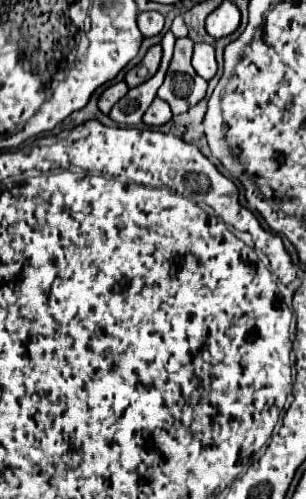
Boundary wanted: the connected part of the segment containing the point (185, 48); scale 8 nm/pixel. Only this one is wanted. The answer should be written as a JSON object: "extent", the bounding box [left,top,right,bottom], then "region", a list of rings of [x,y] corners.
{"extent":[158,37,208,115],"region":[[[190,37],[176,39],[174,57],[166,71],[164,83],[158,89],[158,97],[164,99],[172,107],[174,115],[184,113],[192,105],[196,105],[204,97],[206,87],[208,87],[208,83],[202,77],[198,77],[190,65],[192,45],[194,43]]]}

